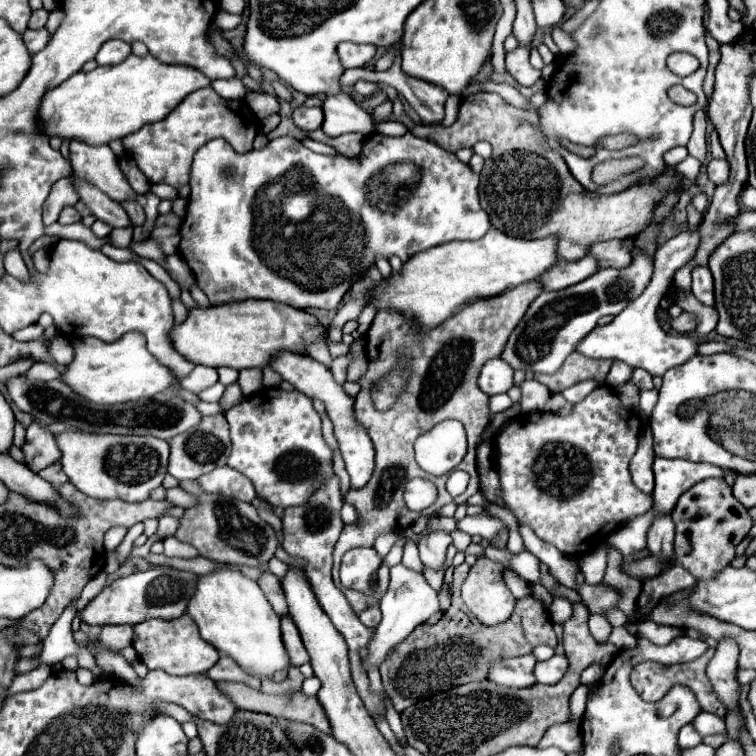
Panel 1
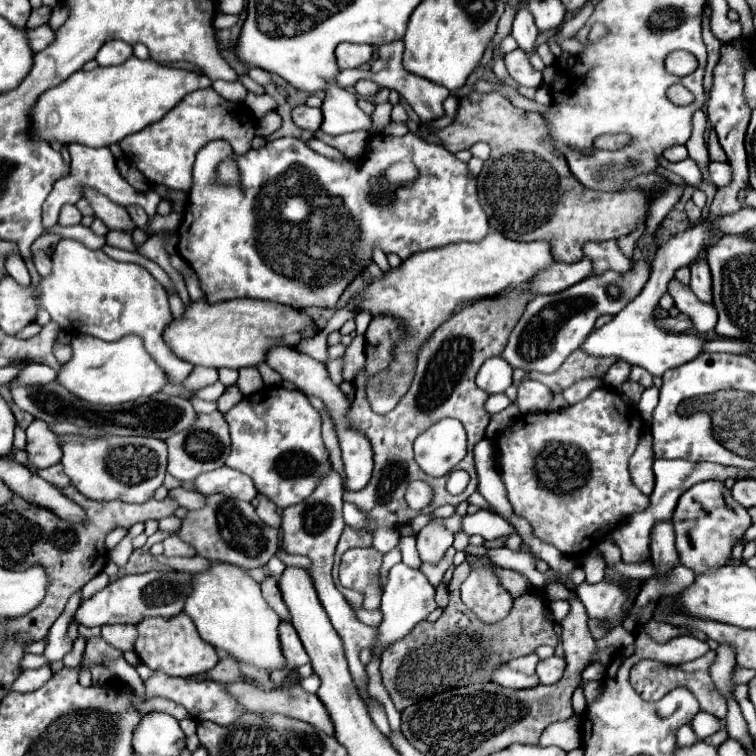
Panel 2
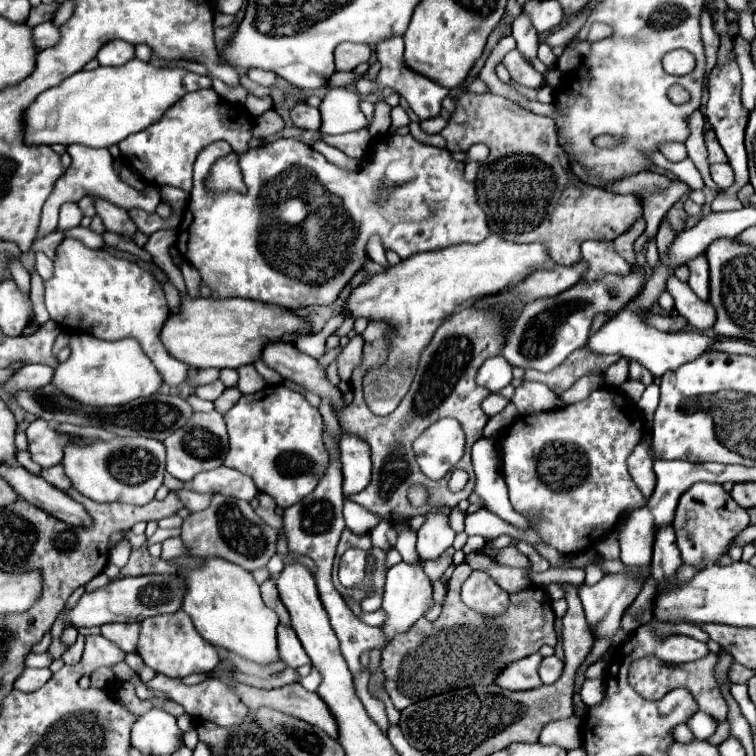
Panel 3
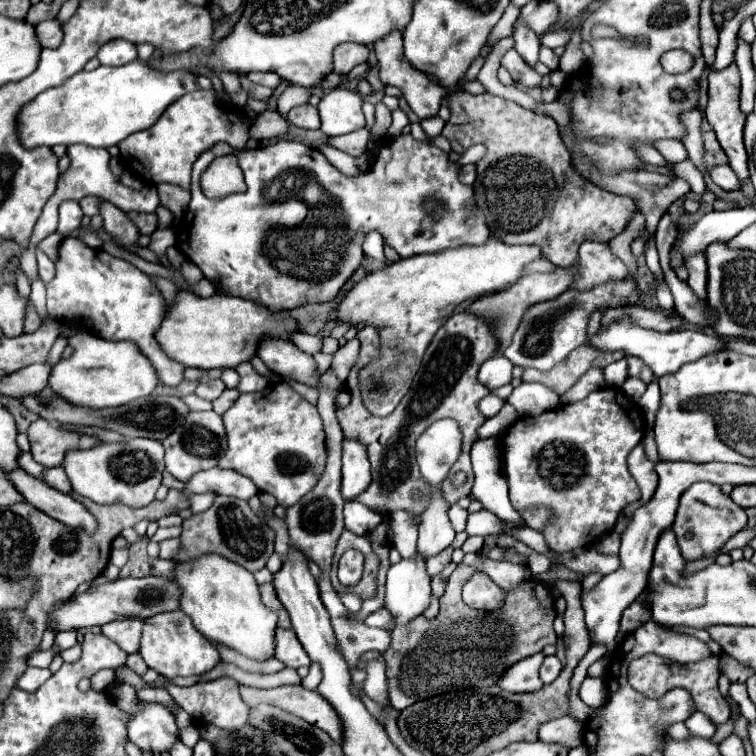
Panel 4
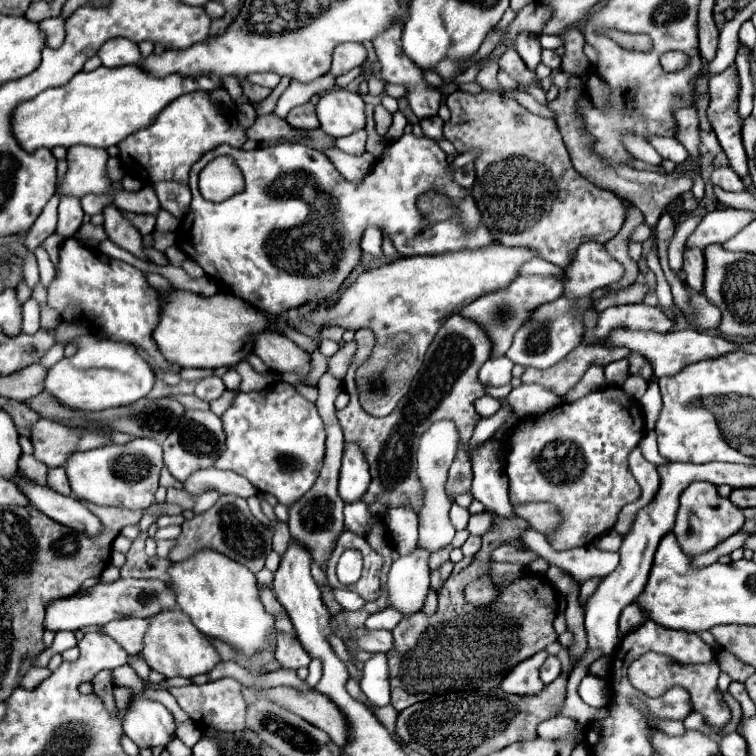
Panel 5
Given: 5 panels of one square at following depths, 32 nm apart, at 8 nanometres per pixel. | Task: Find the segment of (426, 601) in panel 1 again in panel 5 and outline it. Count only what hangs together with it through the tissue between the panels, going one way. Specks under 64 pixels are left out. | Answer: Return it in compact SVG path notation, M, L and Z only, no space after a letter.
M416 546L410 554L400 556L388 574L388 598L390 606L404 616L422 610L428 588L430 588L430 568L428 550Z

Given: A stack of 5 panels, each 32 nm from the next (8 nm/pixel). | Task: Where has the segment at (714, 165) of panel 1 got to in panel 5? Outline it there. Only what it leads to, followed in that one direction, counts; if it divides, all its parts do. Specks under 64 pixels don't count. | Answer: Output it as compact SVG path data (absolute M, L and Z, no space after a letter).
M716 168L712 172L712 184L720 186L722 190L728 190L728 192L744 192L746 190L742 178L736 176L736 172L732 172L732 168Z

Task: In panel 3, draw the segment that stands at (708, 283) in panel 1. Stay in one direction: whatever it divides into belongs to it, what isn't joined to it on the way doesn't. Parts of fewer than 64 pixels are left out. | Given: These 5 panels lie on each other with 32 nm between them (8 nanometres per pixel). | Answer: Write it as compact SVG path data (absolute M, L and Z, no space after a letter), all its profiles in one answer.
M700 254L692 260L688 260L686 266L690 271L688 285L692 286L694 294L698 294L700 300L708 300L708 262L706 262L706 256Z

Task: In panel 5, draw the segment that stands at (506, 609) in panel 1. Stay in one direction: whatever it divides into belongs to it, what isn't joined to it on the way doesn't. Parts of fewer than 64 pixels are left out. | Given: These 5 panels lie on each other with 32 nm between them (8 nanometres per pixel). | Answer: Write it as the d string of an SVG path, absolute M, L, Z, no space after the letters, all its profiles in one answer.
M478 578L466 586L466 600L472 604L490 604L496 598L496 588L488 578Z

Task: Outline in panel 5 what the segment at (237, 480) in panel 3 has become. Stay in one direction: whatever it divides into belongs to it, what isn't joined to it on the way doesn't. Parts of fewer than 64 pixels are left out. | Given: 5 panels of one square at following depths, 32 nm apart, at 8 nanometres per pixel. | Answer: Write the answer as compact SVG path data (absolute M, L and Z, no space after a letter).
M216 468L196 470L184 482L184 490L188 490L190 494L202 494L206 490L218 490L222 494L236 494L240 498L248 498L248 496L258 494L258 490L248 480L244 480L242 476L238 476L230 470L216 470Z

